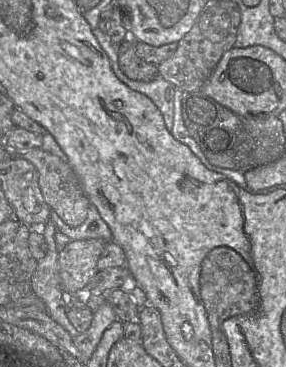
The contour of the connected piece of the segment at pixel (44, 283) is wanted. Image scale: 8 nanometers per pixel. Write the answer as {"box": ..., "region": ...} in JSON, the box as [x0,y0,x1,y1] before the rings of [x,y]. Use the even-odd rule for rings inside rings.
{"box":[27,218,79,338],"region":[[[49,218],[45,224],[27,226],[30,231],[41,233],[47,244],[45,256],[38,260],[37,268],[31,280],[31,290],[44,304],[48,314],[74,338],[79,332],[66,315],[67,293],[59,282],[58,256],[59,250],[54,238],[57,230]]]}

